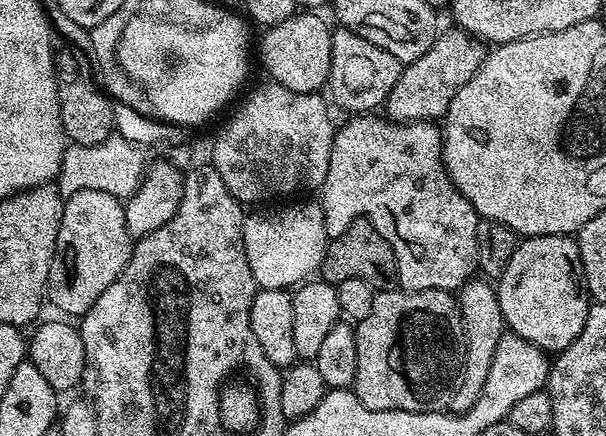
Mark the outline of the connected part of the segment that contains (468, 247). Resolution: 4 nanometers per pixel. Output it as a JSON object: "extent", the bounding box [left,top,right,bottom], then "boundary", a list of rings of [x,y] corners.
{"extent":[318,115,478,293],"boundary":[[[356,115],[348,119],[341,129],[339,126],[332,134],[330,167],[318,202],[324,210],[325,231],[329,238],[339,236],[358,217],[366,218],[375,227],[378,235],[382,235],[393,248],[394,259],[397,260],[396,280],[401,290],[410,293],[431,289],[456,291],[477,268],[478,215],[471,203],[456,190],[444,169],[439,124],[431,121],[397,123],[384,115]]]}

